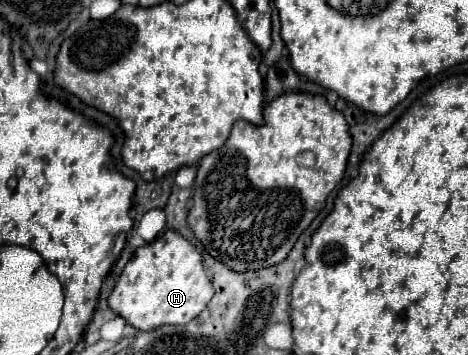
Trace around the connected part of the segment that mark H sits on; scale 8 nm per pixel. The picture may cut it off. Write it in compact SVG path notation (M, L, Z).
M168 229L156 241L136 249L108 297L108 305L124 317L128 325L152 331L162 325L184 325L192 321L200 311L204 311L212 295L214 287L206 275L202 255L196 251L194 243Z

